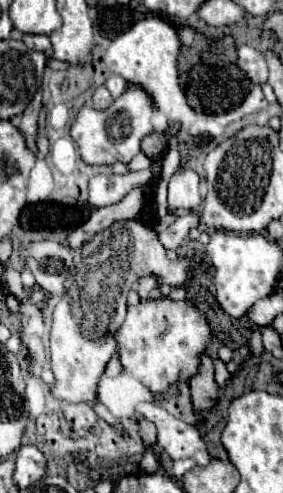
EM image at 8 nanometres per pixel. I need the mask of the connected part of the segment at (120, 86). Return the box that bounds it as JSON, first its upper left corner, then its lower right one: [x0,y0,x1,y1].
[105,75,127,99]

